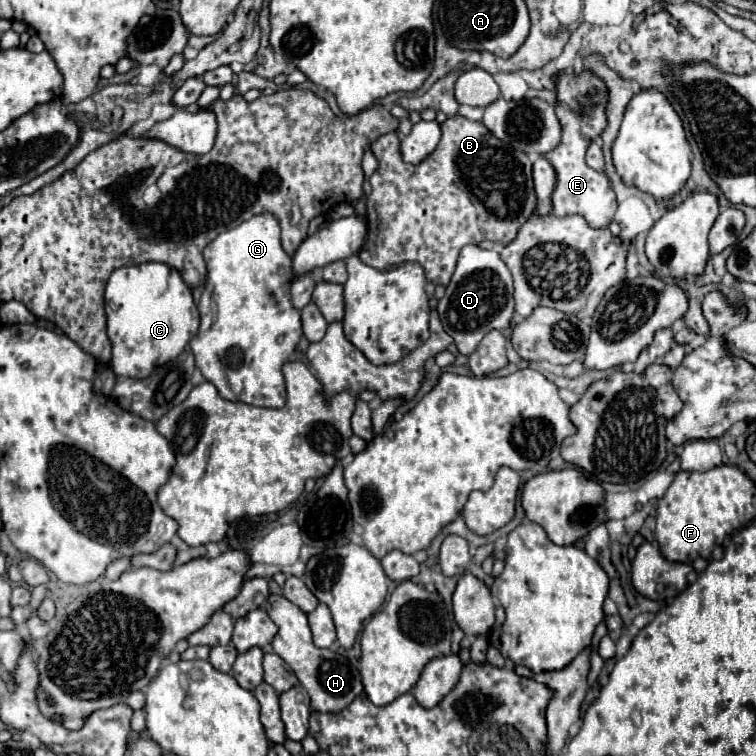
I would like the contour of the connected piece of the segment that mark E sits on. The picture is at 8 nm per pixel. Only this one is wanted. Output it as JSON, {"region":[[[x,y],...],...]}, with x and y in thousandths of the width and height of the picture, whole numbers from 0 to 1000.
{"region":[[[784,94],[739,97],[739,102],[734,102],[734,123],[734,147],[739,163],[745,165],[745,181],[729,202],[718,205],[724,208],[724,213],[729,213],[737,231],[734,253],[729,261],[729,282],[734,287],[769,284],[782,300],[803,300],[811,292],[816,276],[813,253],[811,247],[806,247],[806,234],[800,229],[792,229],[774,216],[776,192],[803,168],[803,112]]]}

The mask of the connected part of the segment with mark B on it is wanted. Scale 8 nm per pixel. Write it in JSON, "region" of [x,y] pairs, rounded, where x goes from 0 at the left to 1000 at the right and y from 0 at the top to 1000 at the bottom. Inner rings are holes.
{"region":[[[594,155],[583,165],[583,173],[586,181],[578,197],[554,218],[544,218],[530,210],[530,187],[525,176],[509,176],[491,189],[491,200],[501,221],[488,234],[491,255],[485,261],[485,313],[475,332],[475,343],[496,356],[517,356],[533,345],[554,348],[562,356],[565,372],[573,372],[575,377],[591,377],[597,372],[610,327],[623,321],[634,324],[642,316],[671,324],[681,316],[687,300],[702,287],[710,269],[702,237],[702,213],[694,202],[665,192],[665,187],[660,187],[639,163],[620,160],[615,155]]]}

